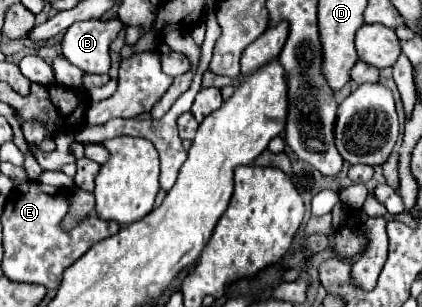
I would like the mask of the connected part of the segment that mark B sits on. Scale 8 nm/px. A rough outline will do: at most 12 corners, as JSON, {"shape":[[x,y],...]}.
{"shape":[[86,20],[62,38],[62,54],[84,72],[108,74],[120,24]]}

